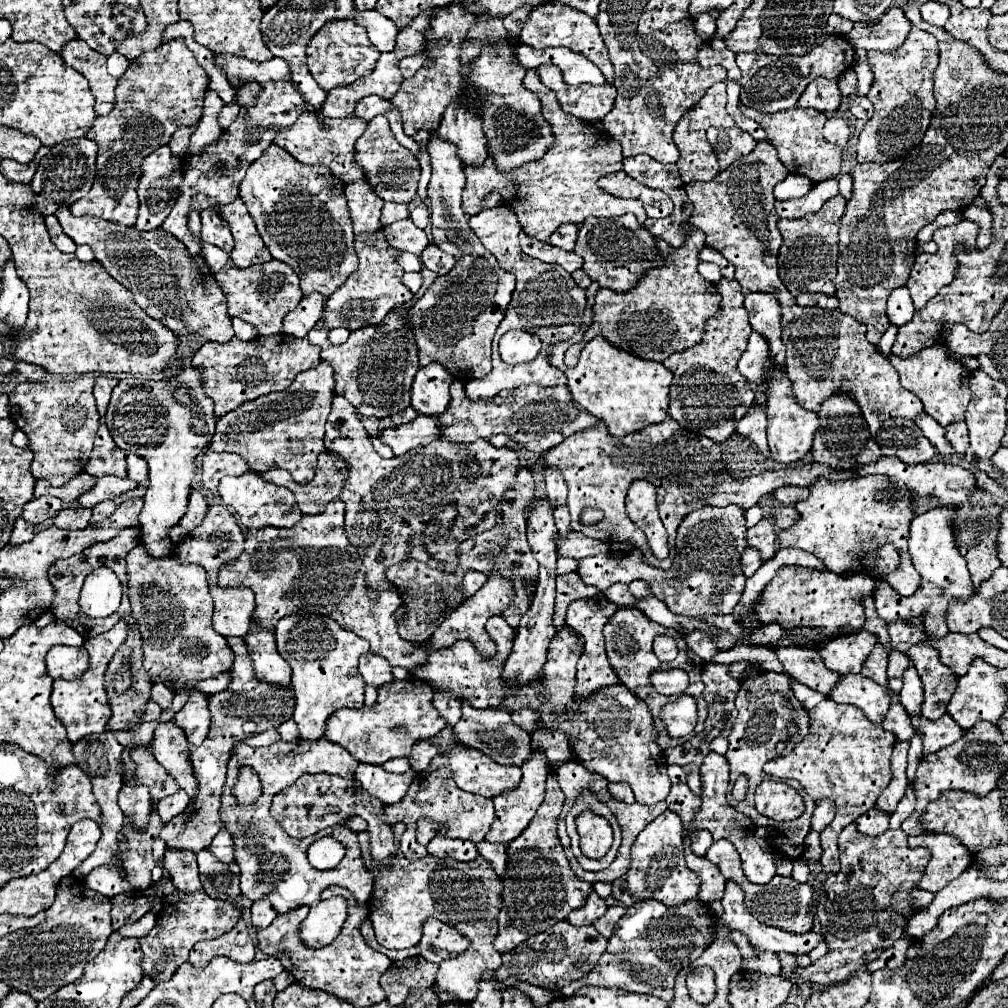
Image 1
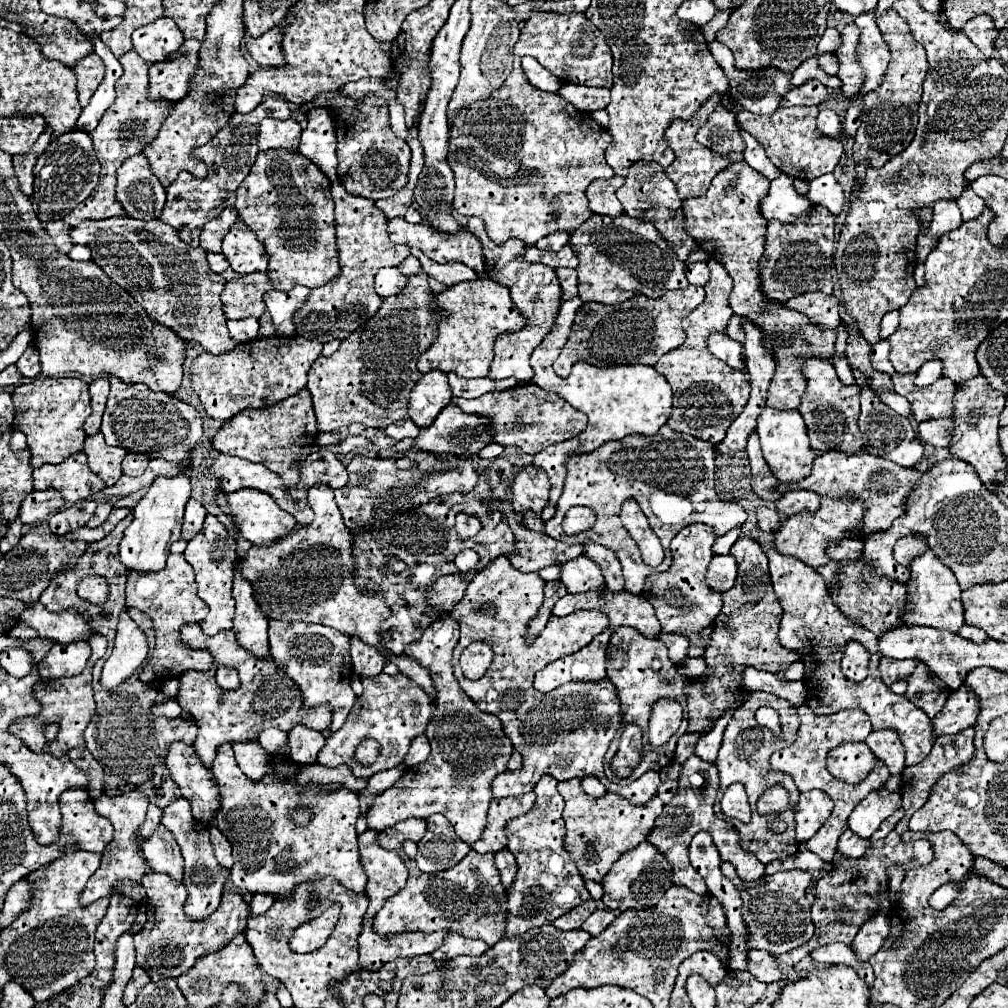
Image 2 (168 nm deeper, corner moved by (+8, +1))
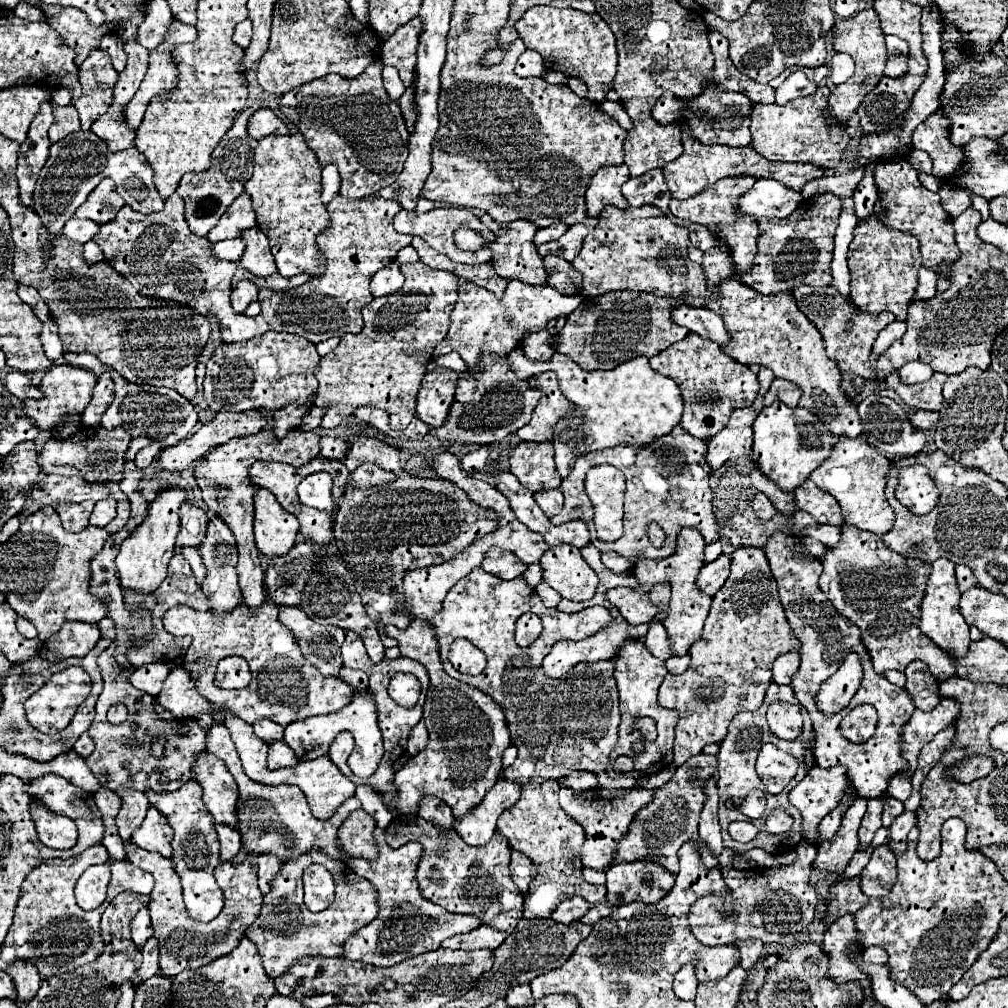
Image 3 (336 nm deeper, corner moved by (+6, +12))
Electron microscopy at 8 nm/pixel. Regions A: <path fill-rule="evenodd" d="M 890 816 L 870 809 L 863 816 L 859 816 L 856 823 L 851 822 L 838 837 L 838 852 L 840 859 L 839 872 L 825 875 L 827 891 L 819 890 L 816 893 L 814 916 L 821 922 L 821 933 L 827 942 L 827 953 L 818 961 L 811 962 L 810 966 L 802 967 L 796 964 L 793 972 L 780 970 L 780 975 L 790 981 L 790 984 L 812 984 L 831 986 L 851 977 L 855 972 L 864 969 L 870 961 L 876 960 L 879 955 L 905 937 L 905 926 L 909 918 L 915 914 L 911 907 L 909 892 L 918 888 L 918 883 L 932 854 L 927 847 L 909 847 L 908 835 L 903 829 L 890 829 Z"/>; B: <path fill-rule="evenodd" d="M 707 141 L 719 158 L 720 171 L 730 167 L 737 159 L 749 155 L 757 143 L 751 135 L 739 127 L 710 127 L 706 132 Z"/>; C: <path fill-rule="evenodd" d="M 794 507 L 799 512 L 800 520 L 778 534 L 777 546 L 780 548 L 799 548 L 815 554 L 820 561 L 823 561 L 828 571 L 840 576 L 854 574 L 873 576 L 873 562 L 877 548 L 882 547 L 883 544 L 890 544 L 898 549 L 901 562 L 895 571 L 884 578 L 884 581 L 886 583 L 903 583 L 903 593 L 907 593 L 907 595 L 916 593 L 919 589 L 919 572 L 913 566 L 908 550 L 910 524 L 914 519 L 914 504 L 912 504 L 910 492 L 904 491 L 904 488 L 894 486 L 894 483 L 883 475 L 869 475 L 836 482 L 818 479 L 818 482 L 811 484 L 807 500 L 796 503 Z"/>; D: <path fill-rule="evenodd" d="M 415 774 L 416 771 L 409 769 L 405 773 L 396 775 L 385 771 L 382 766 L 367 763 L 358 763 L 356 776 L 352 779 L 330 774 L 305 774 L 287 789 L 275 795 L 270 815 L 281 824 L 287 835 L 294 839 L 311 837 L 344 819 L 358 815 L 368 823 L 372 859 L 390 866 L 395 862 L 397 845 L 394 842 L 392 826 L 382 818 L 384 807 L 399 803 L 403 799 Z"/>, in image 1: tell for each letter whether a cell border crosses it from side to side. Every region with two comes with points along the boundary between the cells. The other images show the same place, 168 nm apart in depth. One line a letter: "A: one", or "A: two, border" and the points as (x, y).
A: two, border (856, 823), (855, 827), (861, 833), (868, 836), (874, 837), (889, 829)
B: one
C: one
D: two, border (355, 776), (358, 783), (384, 805)

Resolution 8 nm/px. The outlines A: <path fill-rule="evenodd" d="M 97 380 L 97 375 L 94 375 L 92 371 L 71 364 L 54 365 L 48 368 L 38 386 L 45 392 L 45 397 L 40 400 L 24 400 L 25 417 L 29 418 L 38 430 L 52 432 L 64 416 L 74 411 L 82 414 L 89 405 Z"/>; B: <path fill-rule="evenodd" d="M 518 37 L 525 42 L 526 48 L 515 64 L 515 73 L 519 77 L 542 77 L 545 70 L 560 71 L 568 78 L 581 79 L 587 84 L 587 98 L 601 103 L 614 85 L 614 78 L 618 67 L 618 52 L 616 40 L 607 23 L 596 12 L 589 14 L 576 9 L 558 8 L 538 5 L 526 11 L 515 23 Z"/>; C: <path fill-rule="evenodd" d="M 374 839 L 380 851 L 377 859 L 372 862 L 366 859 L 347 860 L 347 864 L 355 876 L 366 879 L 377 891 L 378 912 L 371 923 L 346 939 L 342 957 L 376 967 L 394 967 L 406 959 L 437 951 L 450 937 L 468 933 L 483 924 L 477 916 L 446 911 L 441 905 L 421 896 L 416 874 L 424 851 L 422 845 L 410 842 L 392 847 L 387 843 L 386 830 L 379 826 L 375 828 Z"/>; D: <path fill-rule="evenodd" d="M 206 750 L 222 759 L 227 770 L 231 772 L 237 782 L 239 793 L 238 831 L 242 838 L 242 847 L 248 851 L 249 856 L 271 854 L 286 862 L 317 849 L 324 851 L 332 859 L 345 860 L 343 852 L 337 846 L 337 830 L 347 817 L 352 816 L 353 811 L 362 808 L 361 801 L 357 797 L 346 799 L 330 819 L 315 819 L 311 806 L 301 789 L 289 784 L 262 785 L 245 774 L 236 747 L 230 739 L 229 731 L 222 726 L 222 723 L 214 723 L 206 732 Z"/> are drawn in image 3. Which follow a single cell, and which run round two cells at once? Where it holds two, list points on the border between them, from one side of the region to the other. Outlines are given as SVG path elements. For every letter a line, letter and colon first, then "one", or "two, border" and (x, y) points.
A: one
B: two, border (526, 48), (532, 48), (540, 56), (546, 69)
C: one
D: one

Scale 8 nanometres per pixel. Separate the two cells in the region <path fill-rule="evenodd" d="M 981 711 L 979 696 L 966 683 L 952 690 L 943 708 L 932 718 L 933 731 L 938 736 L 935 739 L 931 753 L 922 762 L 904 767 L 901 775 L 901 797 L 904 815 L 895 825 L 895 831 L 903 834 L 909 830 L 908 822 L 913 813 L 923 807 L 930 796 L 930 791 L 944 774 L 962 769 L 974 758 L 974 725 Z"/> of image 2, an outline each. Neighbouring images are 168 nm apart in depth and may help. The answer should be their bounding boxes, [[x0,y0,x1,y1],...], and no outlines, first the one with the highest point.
[[932,683,981,736],[895,727,974,834]]

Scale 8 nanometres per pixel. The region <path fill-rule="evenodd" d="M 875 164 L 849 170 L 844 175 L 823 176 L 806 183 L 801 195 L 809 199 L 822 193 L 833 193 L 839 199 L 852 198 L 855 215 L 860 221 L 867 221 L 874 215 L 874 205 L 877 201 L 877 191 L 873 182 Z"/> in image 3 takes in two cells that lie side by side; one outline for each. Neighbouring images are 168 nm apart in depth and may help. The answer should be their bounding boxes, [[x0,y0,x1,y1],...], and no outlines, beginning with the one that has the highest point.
[[852,163,877,222],[801,166,865,199]]

